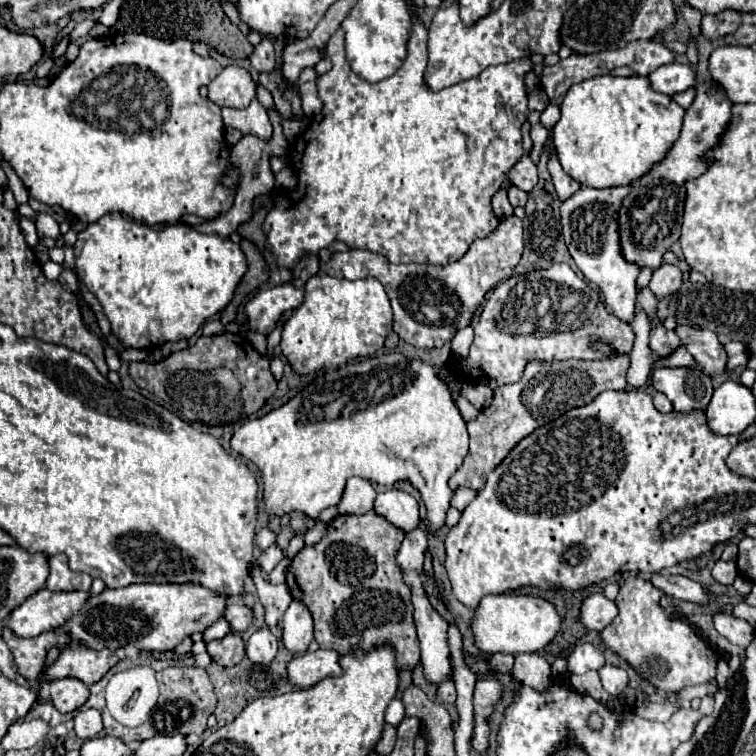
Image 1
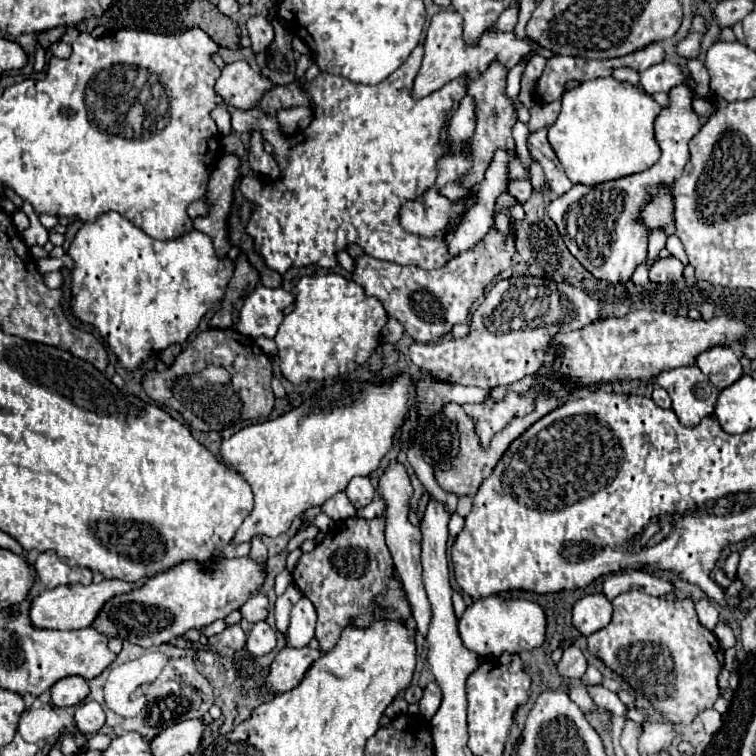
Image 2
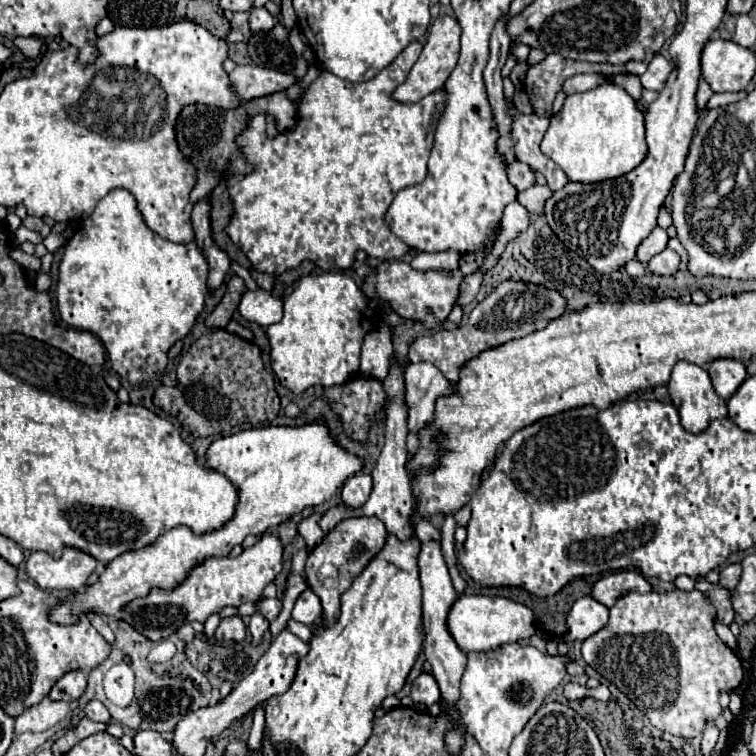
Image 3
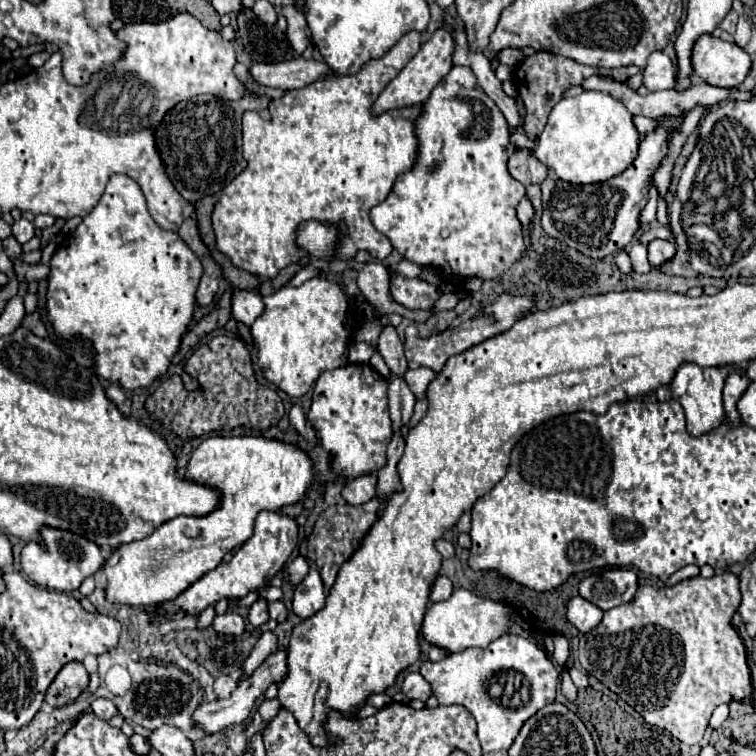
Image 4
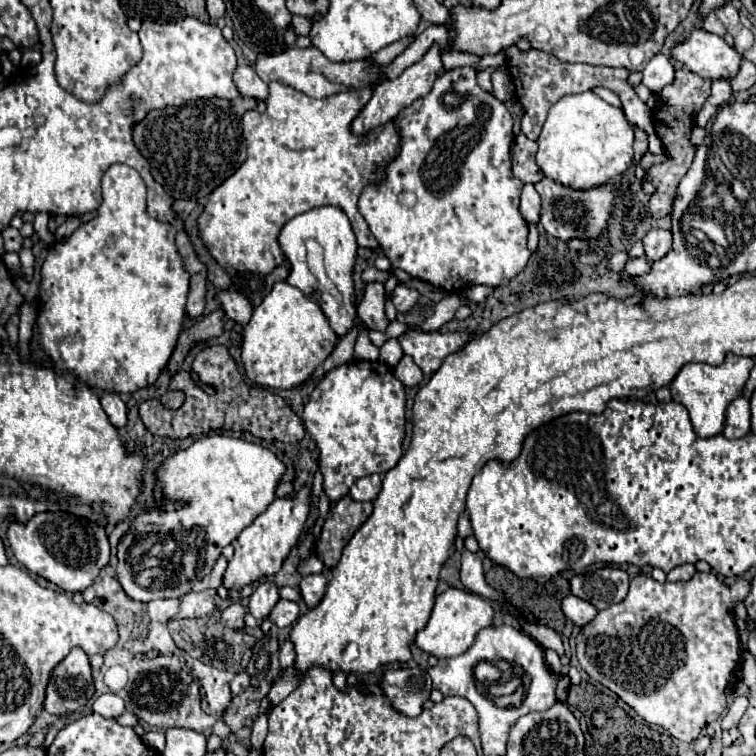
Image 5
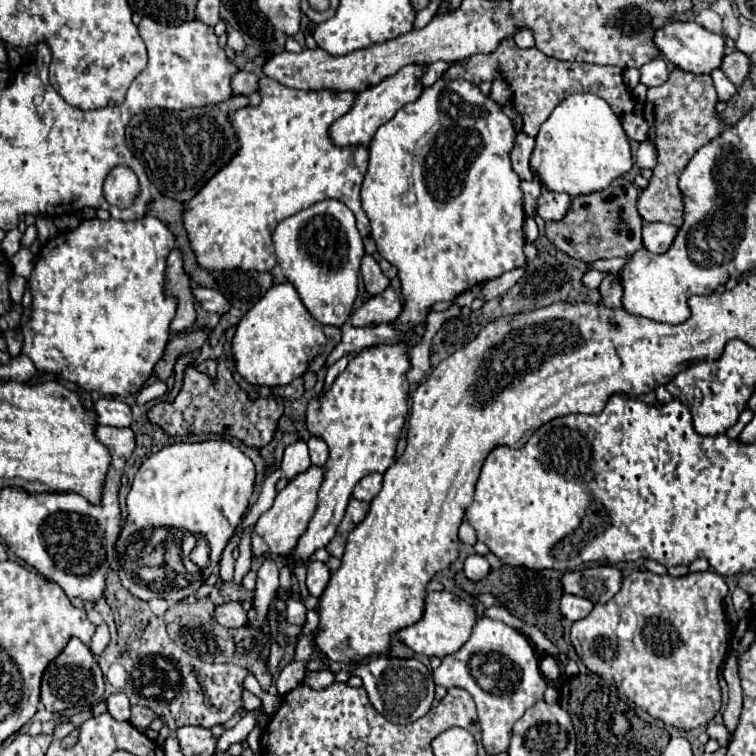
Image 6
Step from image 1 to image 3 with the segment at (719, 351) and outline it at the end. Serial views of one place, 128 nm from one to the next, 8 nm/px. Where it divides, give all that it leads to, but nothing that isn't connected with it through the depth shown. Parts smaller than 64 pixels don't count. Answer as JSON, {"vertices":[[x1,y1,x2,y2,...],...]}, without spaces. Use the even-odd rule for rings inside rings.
{"vertices":[[728,358,710,362,708,374,712,378,712,384,714,384,718,396,724,400,728,400,736,392,736,388,740,388,740,384,746,380,744,364,738,360,728,360]]}

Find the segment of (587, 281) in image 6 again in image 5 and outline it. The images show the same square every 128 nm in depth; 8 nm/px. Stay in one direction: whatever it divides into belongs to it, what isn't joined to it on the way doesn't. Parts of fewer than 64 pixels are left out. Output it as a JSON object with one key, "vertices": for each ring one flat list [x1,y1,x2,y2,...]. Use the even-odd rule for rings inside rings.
{"vertices":[[616,252,616,254,612,254,610,256,610,260,608,260,608,270,612,270,612,272,620,272,624,266,626,266,626,262,628,262,628,254,626,252]]}

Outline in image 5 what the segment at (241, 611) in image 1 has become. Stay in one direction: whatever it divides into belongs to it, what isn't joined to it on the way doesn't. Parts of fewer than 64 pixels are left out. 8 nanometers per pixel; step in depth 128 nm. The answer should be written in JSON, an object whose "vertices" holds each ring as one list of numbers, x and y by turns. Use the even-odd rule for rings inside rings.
{"vertices":[[280,600,274,610,272,610,272,620,278,628,286,628,286,626,292,626,298,616,300,616,300,608,296,602,290,602,290,600]]}

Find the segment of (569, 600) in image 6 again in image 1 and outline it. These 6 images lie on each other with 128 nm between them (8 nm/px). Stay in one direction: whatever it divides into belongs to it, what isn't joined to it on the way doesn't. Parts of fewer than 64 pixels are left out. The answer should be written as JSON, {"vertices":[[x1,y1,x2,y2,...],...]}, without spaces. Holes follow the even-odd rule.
{"vertices":[[592,594,588,596,580,606,580,622,588,630,604,630,618,614,618,608,612,600,608,600,604,594]]}

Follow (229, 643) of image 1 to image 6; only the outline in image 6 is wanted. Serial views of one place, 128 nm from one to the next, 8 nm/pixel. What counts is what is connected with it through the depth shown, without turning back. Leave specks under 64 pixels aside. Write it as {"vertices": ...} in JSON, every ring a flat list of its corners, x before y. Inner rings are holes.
{"vertices":[[226,602,226,604,216,606,214,616,216,616,216,622,226,628,240,628,240,626,246,626,248,622,246,611,242,610,238,602]]}

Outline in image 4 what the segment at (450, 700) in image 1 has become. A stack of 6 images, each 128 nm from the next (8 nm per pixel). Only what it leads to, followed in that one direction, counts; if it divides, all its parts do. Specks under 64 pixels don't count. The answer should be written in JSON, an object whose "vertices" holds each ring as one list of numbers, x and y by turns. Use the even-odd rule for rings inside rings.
{"vertices":[[410,672,410,674,406,674,400,692,402,692,408,700,414,700,414,698,416,698,416,700,422,700,422,702,426,702,426,700,430,698,430,694,432,694,430,684,422,678,420,672]]}

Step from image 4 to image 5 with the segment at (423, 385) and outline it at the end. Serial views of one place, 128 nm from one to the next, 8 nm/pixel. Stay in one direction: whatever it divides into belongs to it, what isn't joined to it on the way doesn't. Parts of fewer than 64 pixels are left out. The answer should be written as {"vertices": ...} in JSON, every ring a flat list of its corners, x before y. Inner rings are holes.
{"vertices":[[408,354,402,356,400,364,394,368,394,374,396,374,396,378,402,380,404,386,418,386,424,380,424,372,414,364,412,356,408,356]]}

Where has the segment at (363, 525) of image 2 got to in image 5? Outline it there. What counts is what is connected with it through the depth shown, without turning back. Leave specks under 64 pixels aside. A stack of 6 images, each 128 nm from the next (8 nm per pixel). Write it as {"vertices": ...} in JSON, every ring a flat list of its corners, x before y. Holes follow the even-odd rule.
{"vertices":[[350,496,342,498,336,506,330,508,318,540,320,558,328,568,334,568,338,564,342,548,348,544,348,540,366,522,370,514,372,502,356,502]]}

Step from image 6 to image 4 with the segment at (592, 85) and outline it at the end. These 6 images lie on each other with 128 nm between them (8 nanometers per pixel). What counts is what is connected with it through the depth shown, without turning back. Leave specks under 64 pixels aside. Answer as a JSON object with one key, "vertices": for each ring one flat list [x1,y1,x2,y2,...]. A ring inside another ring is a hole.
{"vertices":[[536,52,536,54,524,58,520,62,520,66,512,74,512,82,518,88,518,94,524,100,524,106,526,106,526,112,528,112,526,118,524,118,524,132,528,132,528,136,532,136,532,140,536,140,540,136,540,132,544,130,544,126,546,126,546,118,548,118,552,106,560,102,564,90,570,88,570,86,582,84,588,76,598,74,598,76,614,78,616,82,626,82,628,76,634,76,636,72,640,72,640,68,636,68,636,66,624,66,624,68,592,68,592,66,578,64,574,60,568,60,568,58,558,56,558,54,552,54,552,52],[632,116,634,126,638,130,638,134,644,138,648,132,652,132,652,128,656,128,656,120,654,118,646,118,646,116]]}

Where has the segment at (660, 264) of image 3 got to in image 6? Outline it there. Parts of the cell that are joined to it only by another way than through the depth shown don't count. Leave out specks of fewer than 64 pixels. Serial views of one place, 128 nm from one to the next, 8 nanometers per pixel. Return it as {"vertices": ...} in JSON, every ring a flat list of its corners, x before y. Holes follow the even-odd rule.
{"vertices":[[646,222,644,224,644,230,642,230,642,238,644,238,644,246,650,250,650,252,656,252,656,254,662,254,666,252,674,238,676,238,676,232,678,228,672,226,672,224,664,224,664,222]]}

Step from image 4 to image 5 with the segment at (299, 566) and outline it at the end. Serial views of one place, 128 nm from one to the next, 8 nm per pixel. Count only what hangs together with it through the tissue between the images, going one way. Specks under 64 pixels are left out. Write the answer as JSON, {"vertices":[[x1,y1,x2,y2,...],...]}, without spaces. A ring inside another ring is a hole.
{"vertices":[[310,556,308,560,304,560,304,562,300,564,300,572,302,572,302,574,314,574,314,572,328,572,328,568,324,566,324,562,322,562,320,558]]}

